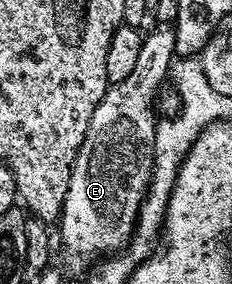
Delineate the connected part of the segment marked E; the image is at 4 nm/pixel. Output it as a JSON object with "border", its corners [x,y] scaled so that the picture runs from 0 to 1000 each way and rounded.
{"border":[[[677,88],[677,106],[634,109],[621,120],[621,151],[595,180],[595,215],[578,222],[578,243],[560,250],[560,268],[543,268],[543,282],[478,292],[466,320],[440,338],[440,352],[422,366],[422,380],[405,380],[405,408],[388,408],[388,437],[371,451],[371,479],[353,493],[341,535],[328,539],[328,560],[310,581],[302,606],[302,648],[284,662],[284,704],[276,729],[250,771],[250,799],[259,796],[259,838],[276,849],[276,866],[310,894],[332,894],[345,908],[414,908],[435,901],[483,901],[556,863],[560,842],[586,820],[586,764],[603,757],[603,722],[621,715],[621,697],[638,683],[638,651],[655,641],[655,553],[664,549],[664,479],[672,475],[672,433],[681,426],[677,398],[664,377],[677,370],[677,335],[694,306],[711,299],[716,278],[728,271],[741,243],[741,222],[763,201],[759,187],[759,113],[737,88]]]}

